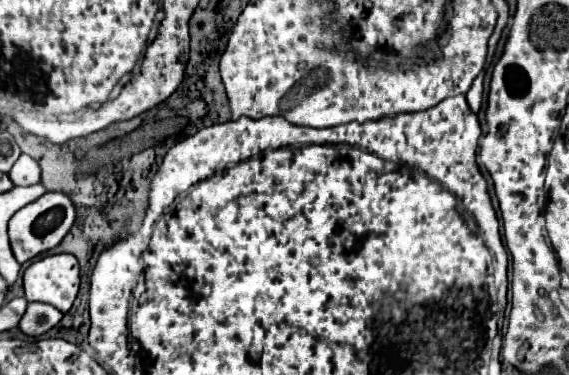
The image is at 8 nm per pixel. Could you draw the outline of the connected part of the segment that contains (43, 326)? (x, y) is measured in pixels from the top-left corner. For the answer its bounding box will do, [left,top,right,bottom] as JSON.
[19,302,63,336]

